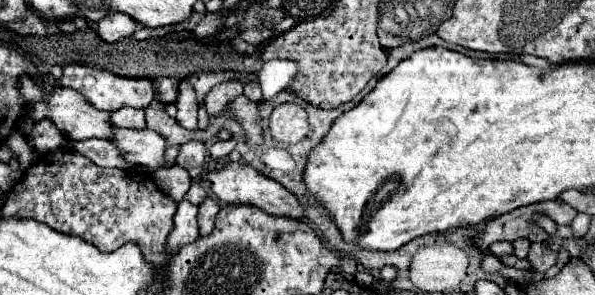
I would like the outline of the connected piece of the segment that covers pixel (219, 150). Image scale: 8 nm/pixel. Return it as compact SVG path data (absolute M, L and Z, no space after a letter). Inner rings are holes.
M231 137L231 139L227 139L227 141L215 141L215 143L211 145L211 149L209 149L211 159L213 159L213 161L219 161L219 159L227 157L227 155L235 149L235 145L237 145L237 139L235 139L235 137Z

